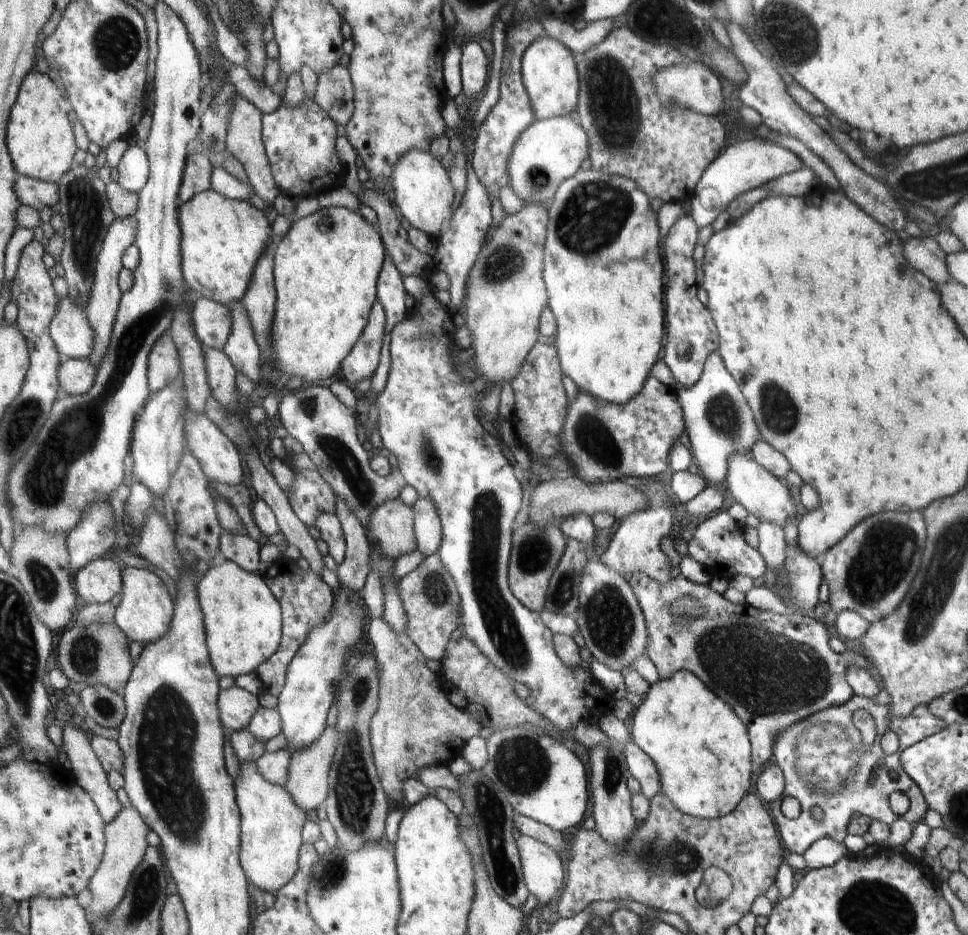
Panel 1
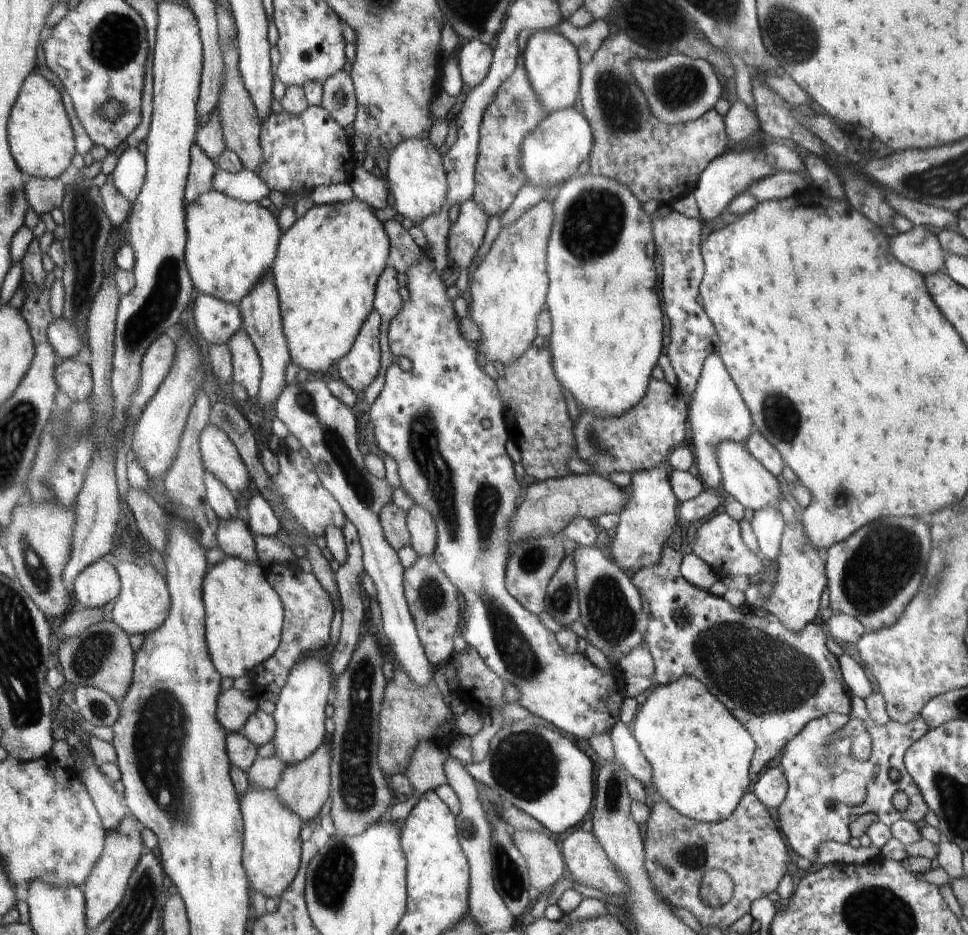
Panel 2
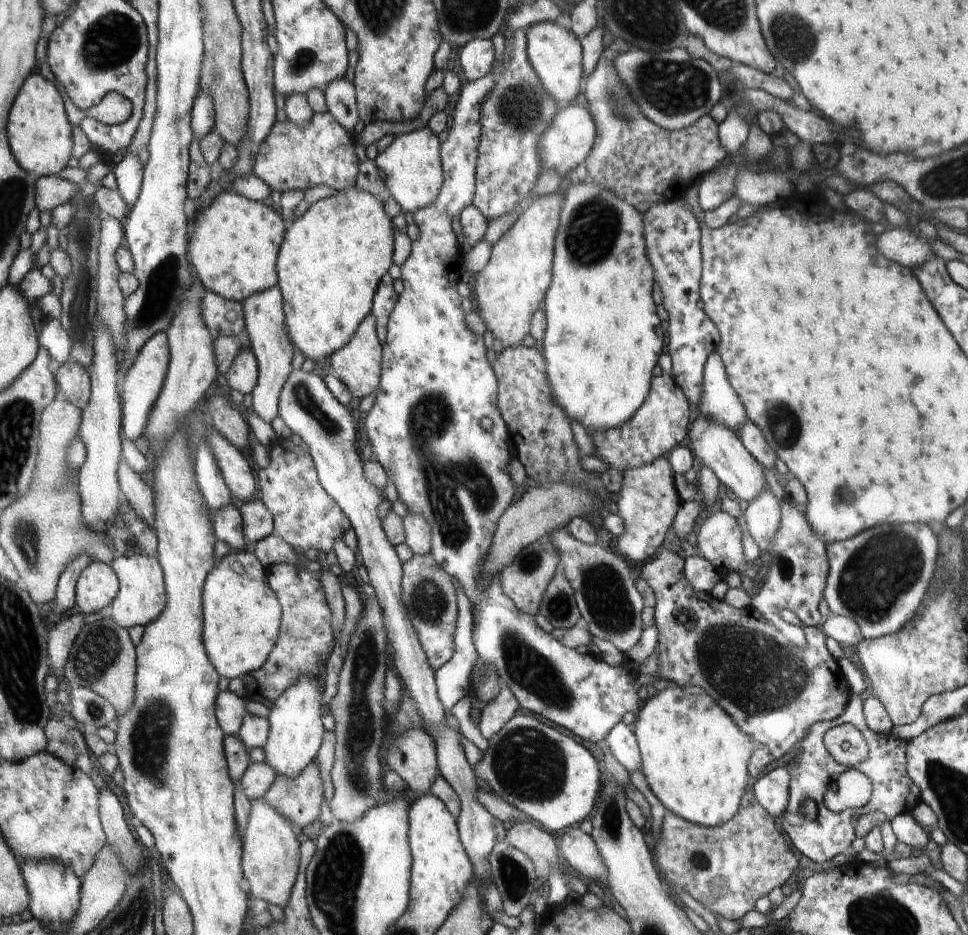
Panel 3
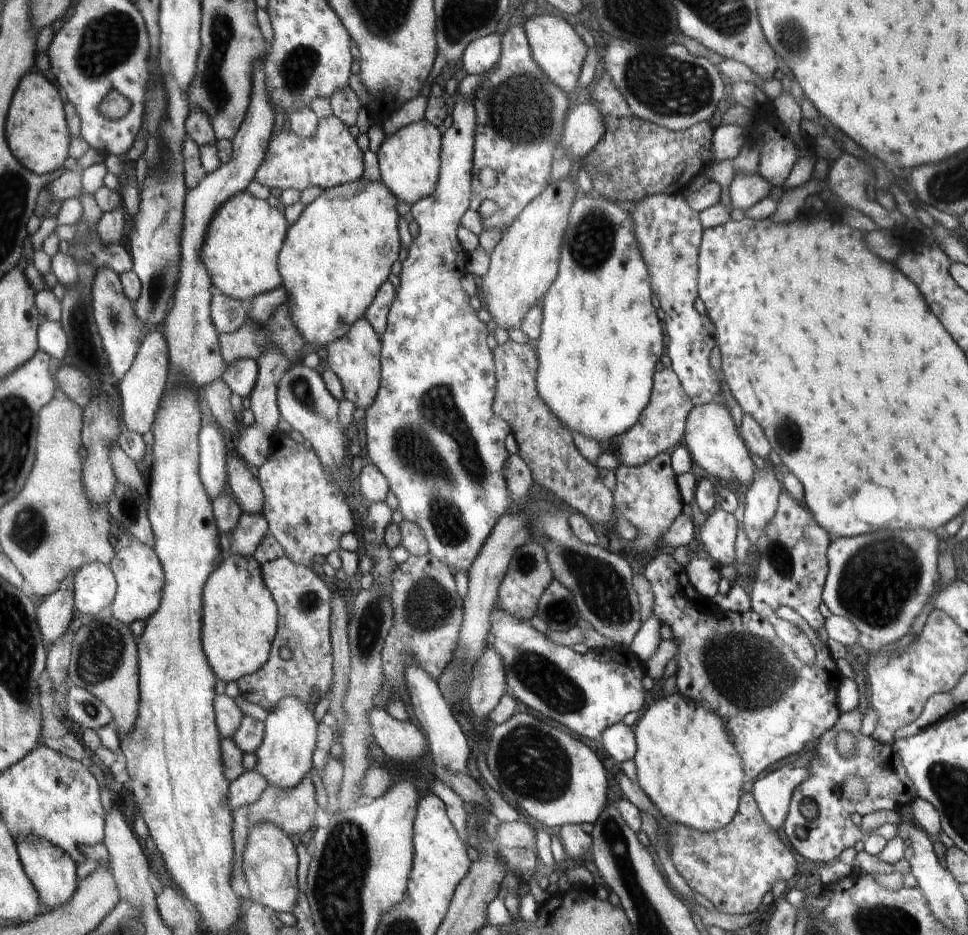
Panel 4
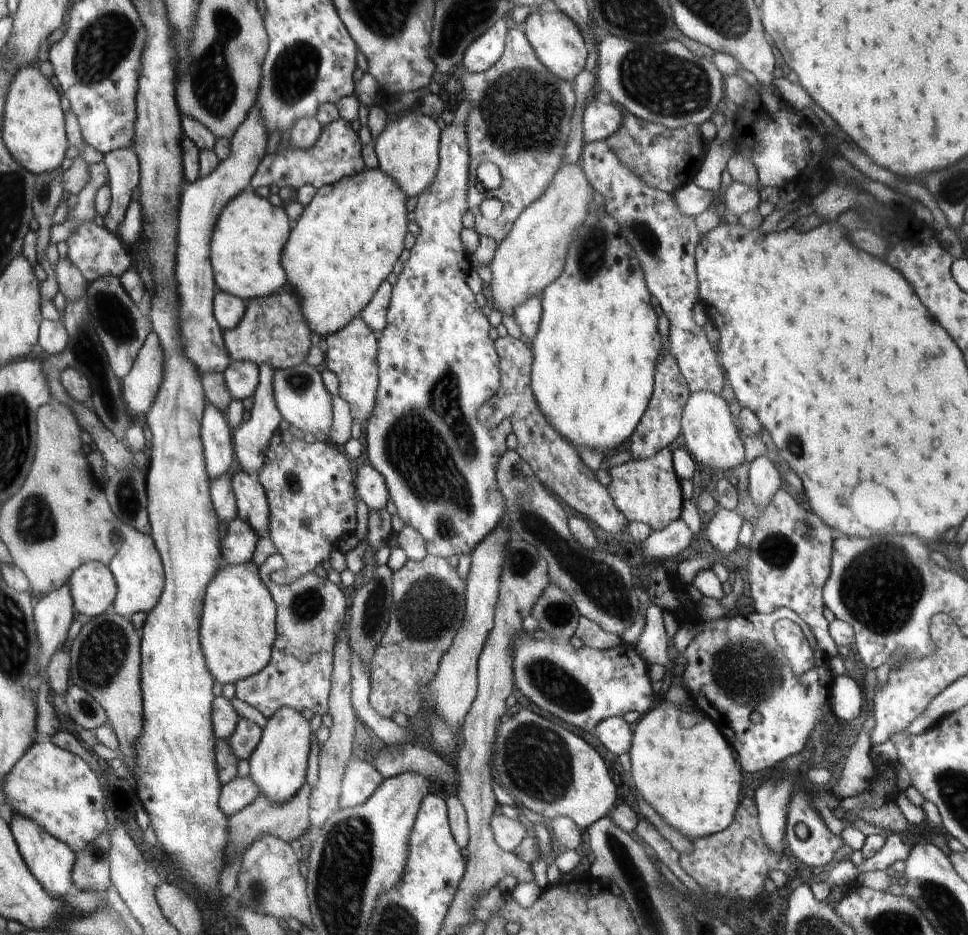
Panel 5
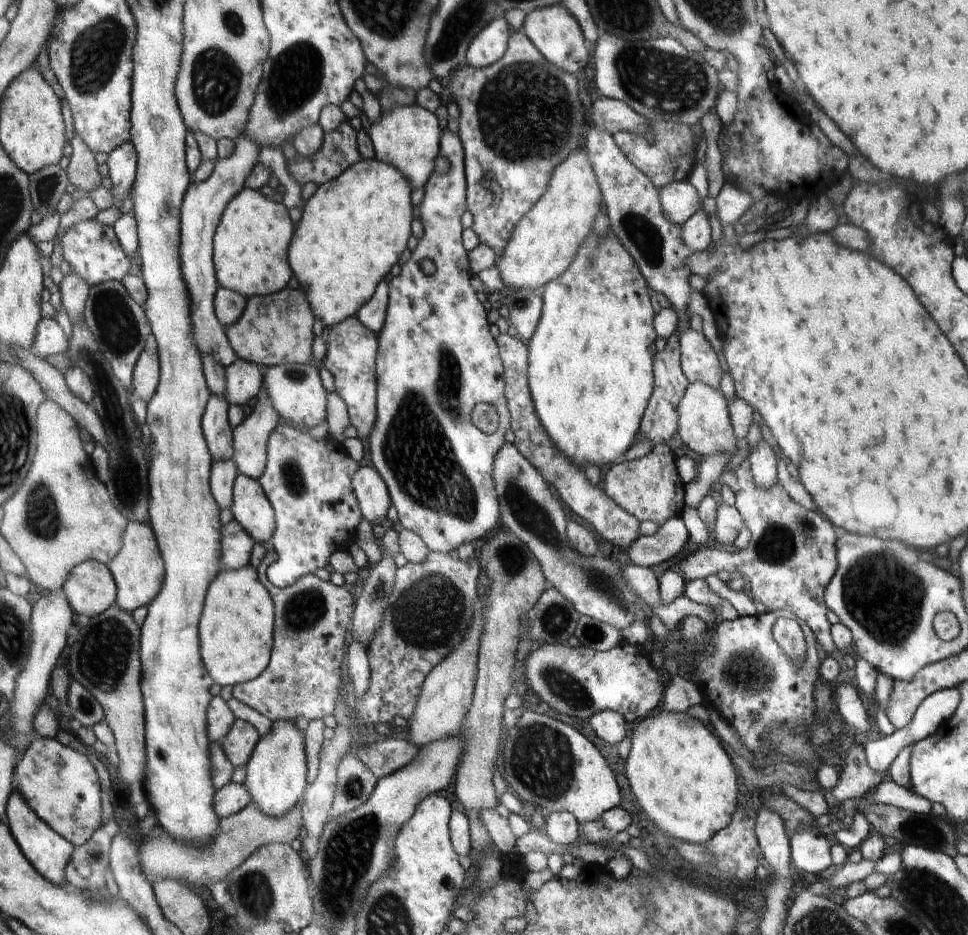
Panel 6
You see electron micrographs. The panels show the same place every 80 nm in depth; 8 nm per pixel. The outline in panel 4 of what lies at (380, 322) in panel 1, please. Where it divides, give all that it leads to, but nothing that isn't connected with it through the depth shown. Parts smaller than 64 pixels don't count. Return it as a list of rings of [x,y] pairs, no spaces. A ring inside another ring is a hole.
[[[364,316],[364,322],[352,330],[352,334],[346,334],[326,348],[326,356],[330,370],[340,379],[344,396],[356,405],[356,408],[367,408],[375,400],[378,389],[382,384],[382,339],[374,329],[371,322]]]

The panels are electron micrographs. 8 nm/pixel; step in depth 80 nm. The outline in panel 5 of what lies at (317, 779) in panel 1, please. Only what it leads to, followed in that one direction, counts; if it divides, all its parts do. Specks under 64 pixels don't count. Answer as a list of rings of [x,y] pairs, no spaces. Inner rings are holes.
[[[304,785],[296,796],[290,801],[283,803],[273,803],[266,795],[260,794],[248,806],[245,806],[240,812],[231,815],[231,835],[229,839],[230,852],[232,856],[236,849],[245,850],[245,848],[260,835],[276,835],[286,842],[298,839],[311,826],[309,817],[311,811],[311,786]]]

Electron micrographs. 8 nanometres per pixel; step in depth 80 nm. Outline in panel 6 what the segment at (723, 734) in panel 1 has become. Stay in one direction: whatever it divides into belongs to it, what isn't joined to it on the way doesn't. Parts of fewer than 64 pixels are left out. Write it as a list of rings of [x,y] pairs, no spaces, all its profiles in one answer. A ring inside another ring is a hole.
[[[660,710],[638,721],[626,759],[626,774],[630,788],[645,814],[670,838],[704,845],[719,830],[727,828],[738,806],[738,776],[734,764],[724,752],[720,740],[712,736],[702,721],[689,715],[688,711],[679,713]]]

